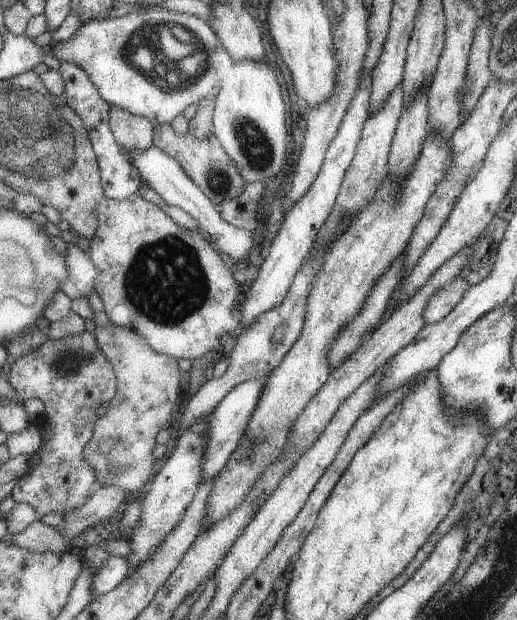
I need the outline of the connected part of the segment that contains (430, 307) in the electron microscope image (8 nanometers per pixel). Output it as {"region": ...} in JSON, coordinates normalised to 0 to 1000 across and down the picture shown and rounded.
{"region":[[[896,447],[851,465],[826,489],[818,505],[824,523],[841,523],[857,516],[888,490],[896,476],[911,465],[909,455]]]}

